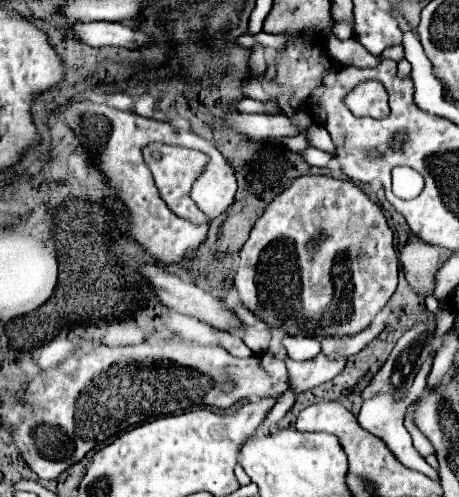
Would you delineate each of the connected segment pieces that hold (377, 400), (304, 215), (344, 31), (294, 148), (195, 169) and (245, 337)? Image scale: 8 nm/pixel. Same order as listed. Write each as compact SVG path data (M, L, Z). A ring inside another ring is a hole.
M436 351L431 352L428 359L425 361L425 364L423 364L421 372L417 374L415 384L411 386L411 390L409 390L409 394L407 394L405 400L395 400L393 396L375 396L375 398L363 402L363 406L361 406L361 414L359 414L359 418L357 418L361 428L365 428L365 430L369 430L371 434L375 434L375 436L379 436L381 440L385 440L385 444L387 444L389 450L399 458L401 464L405 464L407 468L419 470L419 472L427 474L427 476L433 478L433 480L437 480L437 470L431 468L431 466L425 462L425 458L413 448L413 444L411 444L411 434L409 434L407 428L403 426L403 418L405 418L405 410L407 410L407 406L409 406L415 398L419 398L419 396L423 394L423 390L425 390L425 380L427 380L427 374L429 374L431 370L435 355Z
M309 174L293 180L293 184L267 206L261 220L257 220L249 240L239 252L235 286L243 306L271 330L309 338L353 336L367 328L389 302L397 288L397 268L399 260L393 248L393 232L381 208L349 180ZM319 234L325 234L327 240L313 244Z
M334 20L332 33L342 40L348 39L353 36L353 30L351 24L345 21Z
M299 134L295 137L284 137L281 140L281 144L285 146L289 152L301 152L308 147L308 143L303 134Z
M149 144L143 148L143 156L145 156L145 162L149 164L149 170L153 172L161 198L169 204L169 208L173 208L173 212L177 212L177 216L187 218L195 224L205 222L205 214L195 206L195 202L189 196L189 190L191 190L191 184L195 182L195 178L203 172L203 168L207 164L207 156L197 150L169 146L169 144Z
M243 326L243 330L235 332L253 352L261 354L269 350L269 342L271 342L271 334L263 328L263 326Z

